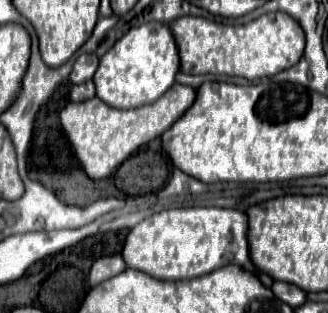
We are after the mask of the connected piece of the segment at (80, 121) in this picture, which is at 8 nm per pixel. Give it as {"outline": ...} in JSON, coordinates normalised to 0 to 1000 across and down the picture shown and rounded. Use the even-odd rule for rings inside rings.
{"outline":[[[530,268],[488,319],[457,339],[427,339],[409,351],[354,351],[317,332],[305,313],[256,319],[256,326],[213,326],[183,358],[189,415],[220,466],[226,505],[238,511],[244,537],[262,550],[274,575],[311,575],[354,550],[354,537],[402,498],[427,466],[451,460],[457,447],[482,441],[500,415],[512,415],[530,383],[543,383],[598,313],[598,288],[579,275]]]}

